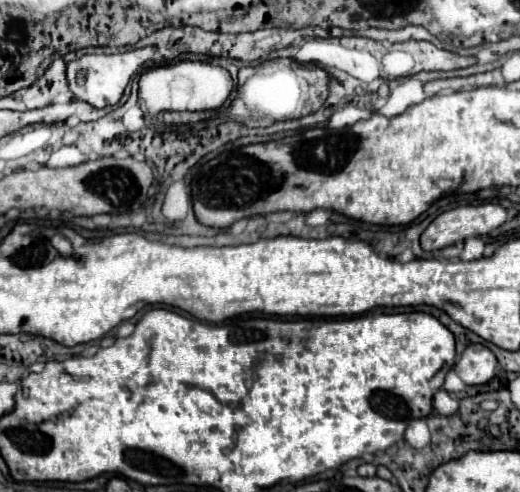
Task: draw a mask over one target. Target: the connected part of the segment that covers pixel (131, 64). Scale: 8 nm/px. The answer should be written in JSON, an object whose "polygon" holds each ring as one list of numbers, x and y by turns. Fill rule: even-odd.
{"polygon":[[155,46,137,48,137,50,129,50,129,52,119,52,119,54,87,54,87,56,79,58,79,60,69,62,69,66,67,66,69,88,71,88,71,92,75,94,75,98,93,104,95,108,113,106,113,104,117,104,119,98,123,96,123,90,125,90,125,86,129,84,131,76,133,76,145,62,149,62,155,54,157,54]]}

